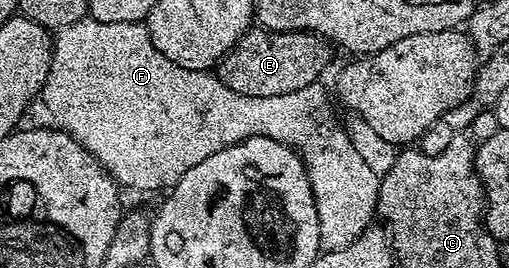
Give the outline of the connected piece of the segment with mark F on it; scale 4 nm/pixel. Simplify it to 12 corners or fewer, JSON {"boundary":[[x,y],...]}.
{"boundary":[[145,24],[53,34],[40,101],[130,189],[248,137],[297,151],[322,249],[377,198],[321,80],[240,95]]}

